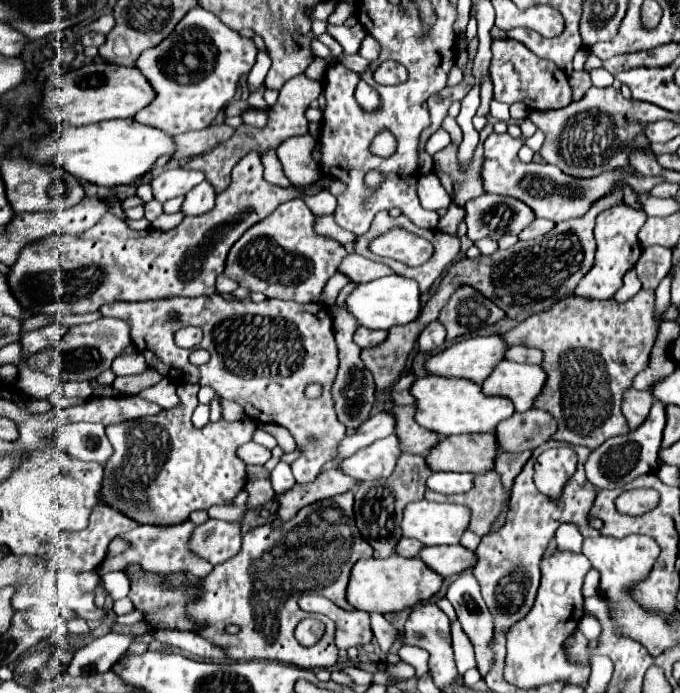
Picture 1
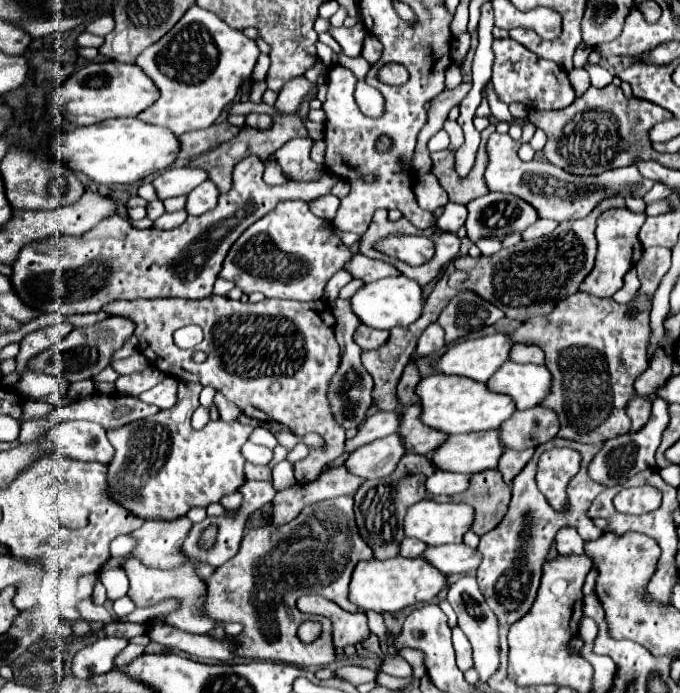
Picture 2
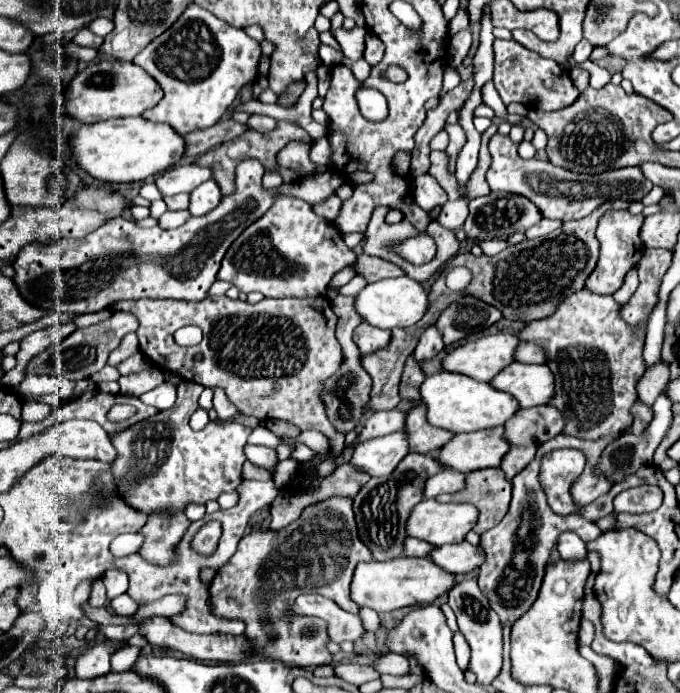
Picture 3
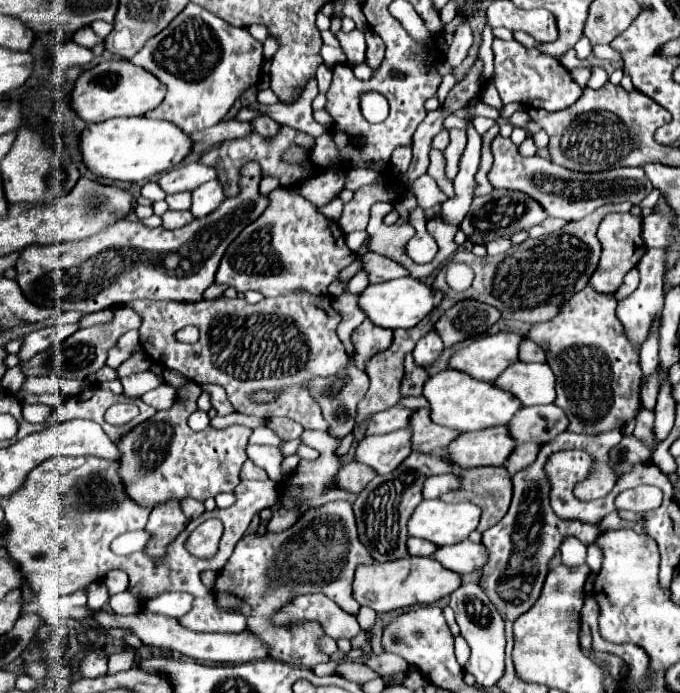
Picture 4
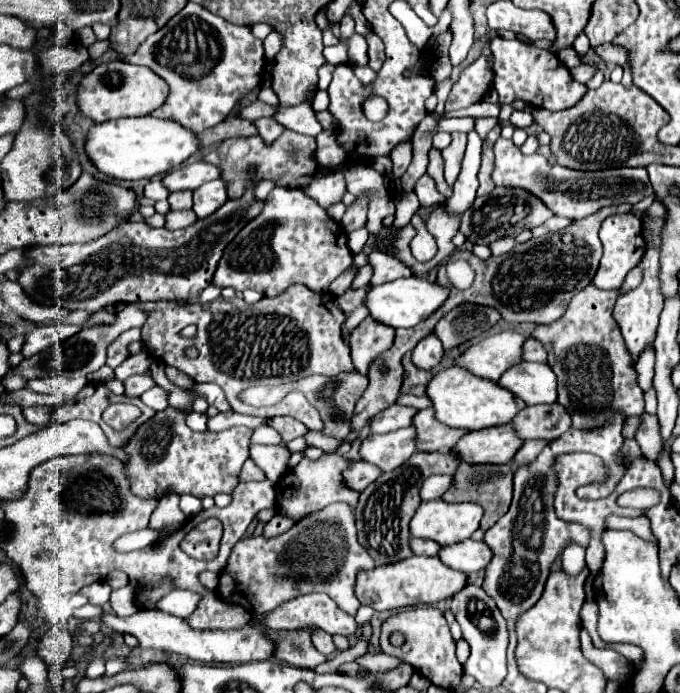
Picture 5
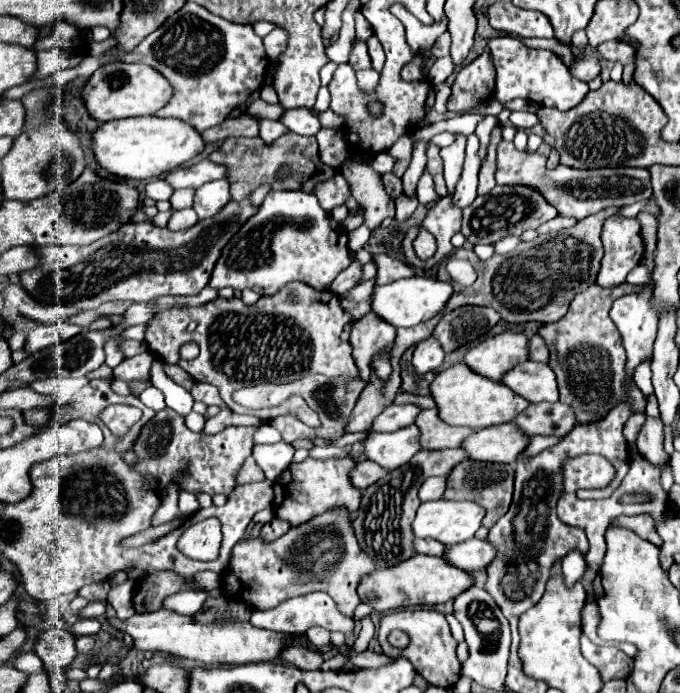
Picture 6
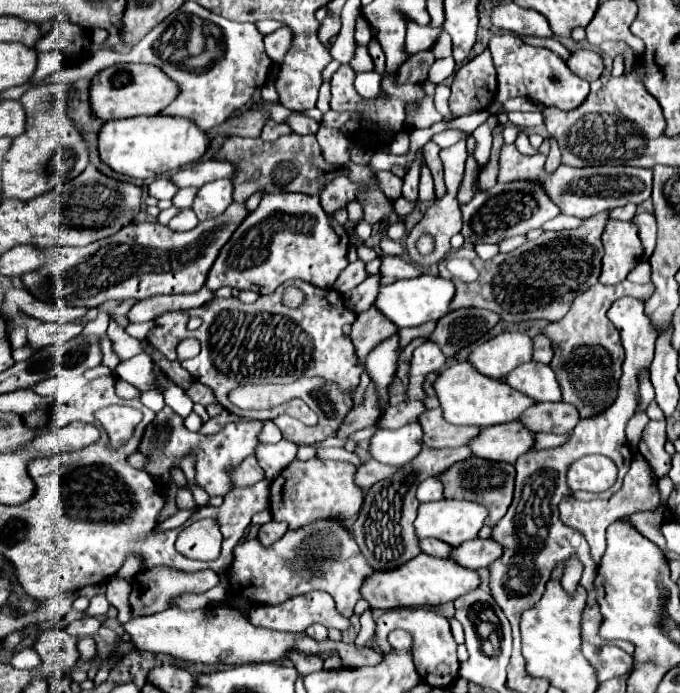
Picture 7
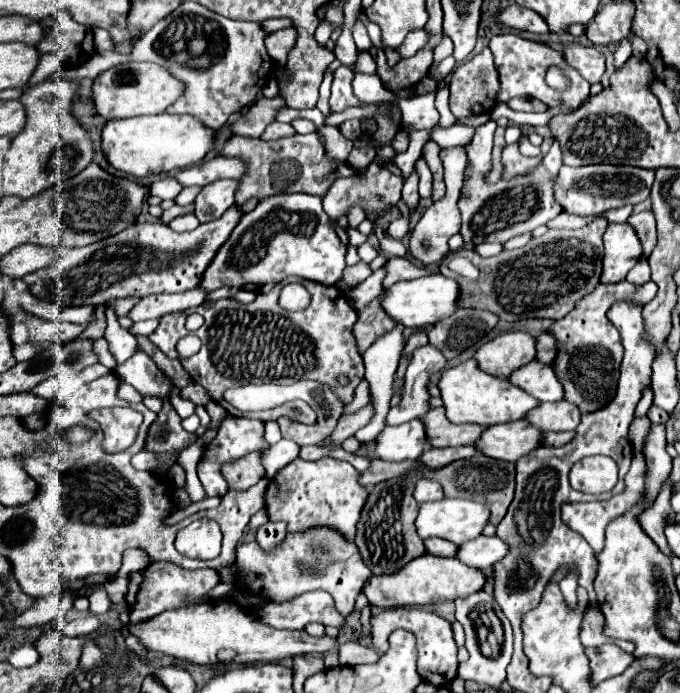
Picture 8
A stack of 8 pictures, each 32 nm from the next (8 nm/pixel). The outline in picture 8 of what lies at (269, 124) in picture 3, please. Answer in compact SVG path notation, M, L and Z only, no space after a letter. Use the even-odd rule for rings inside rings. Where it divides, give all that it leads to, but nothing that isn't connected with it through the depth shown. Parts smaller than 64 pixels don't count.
M272 122L266 130L264 130L264 134L262 134L262 140L278 140L280 136L284 138L284 136L292 136L292 134L296 134L294 132L294 128L290 126L290 124L280 124L280 122Z

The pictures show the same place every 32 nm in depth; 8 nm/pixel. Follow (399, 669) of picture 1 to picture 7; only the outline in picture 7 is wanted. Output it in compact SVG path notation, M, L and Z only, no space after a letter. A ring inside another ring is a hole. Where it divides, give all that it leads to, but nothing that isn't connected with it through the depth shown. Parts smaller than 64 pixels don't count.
M168 608L158 614L150 616L138 616L130 618L126 622L126 632L132 636L132 642L140 650L148 652L164 652L174 658L200 662L200 664L252 664L252 662L276 662L286 656L290 650L302 650L312 654L326 654L338 650L344 666L348 668L360 668L360 666L378 666L384 656L372 648L358 648L356 644L344 644L340 642L336 648L336 642L314 642L304 632L292 634L292 632L276 632L268 628L256 628L250 624L248 618L240 616L232 608L218 608L212 616L208 616L208 610L194 610L194 612L182 612L178 608Z

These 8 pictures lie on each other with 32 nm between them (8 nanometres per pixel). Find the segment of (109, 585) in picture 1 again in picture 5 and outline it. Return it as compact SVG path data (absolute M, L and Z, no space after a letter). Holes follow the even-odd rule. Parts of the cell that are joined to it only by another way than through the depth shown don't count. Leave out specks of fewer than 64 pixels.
M114 570L106 577L106 582L110 585L112 590L117 590L127 585L129 579L125 572Z

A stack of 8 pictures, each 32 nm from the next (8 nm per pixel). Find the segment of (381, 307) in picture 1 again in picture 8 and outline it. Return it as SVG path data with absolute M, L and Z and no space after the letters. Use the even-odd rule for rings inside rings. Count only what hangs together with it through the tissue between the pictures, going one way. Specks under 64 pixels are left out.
M428 274L416 280L402 280L392 284L390 288L382 290L382 302L380 306L396 324L420 328L424 324L436 324L442 318L450 316L456 310L456 298L458 298L458 284L452 278L444 278L442 274Z

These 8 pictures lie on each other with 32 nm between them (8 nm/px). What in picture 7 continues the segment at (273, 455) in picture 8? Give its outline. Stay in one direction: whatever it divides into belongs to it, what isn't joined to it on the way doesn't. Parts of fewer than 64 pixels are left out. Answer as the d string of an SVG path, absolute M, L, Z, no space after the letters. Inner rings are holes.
M280 440L276 444L260 444L256 446L256 460L260 468L266 472L268 480L274 480L294 458L298 446L288 440Z

